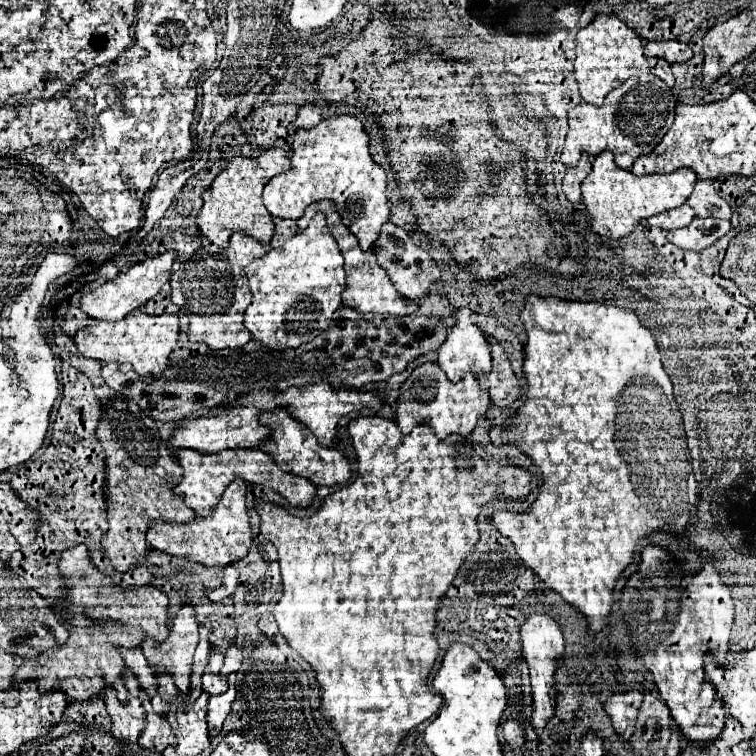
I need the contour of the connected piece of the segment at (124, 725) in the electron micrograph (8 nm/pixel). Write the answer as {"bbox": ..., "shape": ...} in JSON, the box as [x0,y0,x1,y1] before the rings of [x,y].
{"bbox":[103,669,145,741],"shape":[[[125,669],[123,679],[125,679],[125,685],[129,691],[127,701],[125,703],[117,701],[117,693],[113,687],[105,689],[103,701],[107,705],[107,713],[113,723],[111,733],[125,741],[137,741],[137,737],[141,733],[141,725],[145,723],[145,709],[143,709],[141,701],[137,699],[137,693],[139,693],[139,685],[135,681],[137,677],[129,669]]]}

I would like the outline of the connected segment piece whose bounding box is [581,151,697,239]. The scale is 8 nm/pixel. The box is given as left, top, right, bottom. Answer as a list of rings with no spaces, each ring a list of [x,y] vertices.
[[[603,151],[593,161],[593,171],[583,179],[581,193],[587,211],[591,213],[591,229],[609,239],[621,239],[633,231],[633,227],[651,215],[669,211],[687,201],[697,175],[693,169],[677,169],[673,173],[651,173],[651,175],[633,175],[629,169],[621,169],[613,161],[613,153]]]

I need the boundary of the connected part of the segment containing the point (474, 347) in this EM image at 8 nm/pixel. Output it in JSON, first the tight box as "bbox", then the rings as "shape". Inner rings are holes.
{"bbox":[439,307,491,381],"shape":[[[467,307],[453,309],[455,325],[447,329],[447,339],[439,347],[439,367],[451,381],[461,379],[463,373],[485,373],[491,365],[489,345],[479,327],[471,321]]]}

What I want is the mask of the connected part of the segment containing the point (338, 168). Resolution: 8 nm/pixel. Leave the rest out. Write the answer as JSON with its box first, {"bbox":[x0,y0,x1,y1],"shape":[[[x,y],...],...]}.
{"bbox":[263,115,389,249],"shape":[[[339,115],[323,119],[313,129],[299,129],[295,133],[291,169],[275,175],[265,185],[263,205],[273,217],[299,219],[309,203],[331,199],[347,229],[357,235],[361,249],[369,249],[377,241],[381,225],[389,219],[385,189],[385,169],[369,153],[369,135],[363,123],[353,115]]]}

